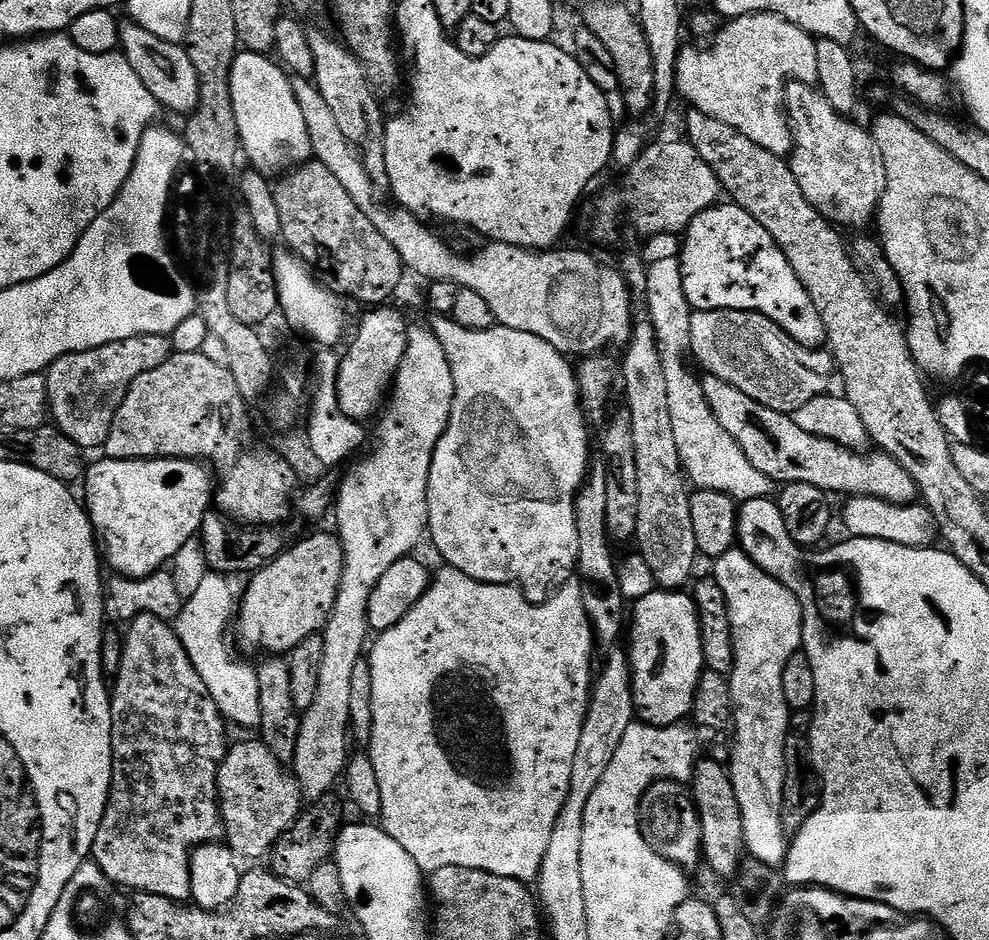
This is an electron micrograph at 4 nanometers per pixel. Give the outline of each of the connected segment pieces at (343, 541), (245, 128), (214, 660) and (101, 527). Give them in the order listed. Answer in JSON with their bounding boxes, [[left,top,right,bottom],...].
[[291,326,456,802],[230,51,313,178],[174,574,262,730],[82,458,214,579]]

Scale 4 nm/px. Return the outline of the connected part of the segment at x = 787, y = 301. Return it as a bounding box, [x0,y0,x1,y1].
[679,202,826,348]

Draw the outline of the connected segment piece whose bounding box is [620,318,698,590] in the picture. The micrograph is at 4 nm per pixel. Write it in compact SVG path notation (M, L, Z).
M637 319L633 323L632 337L623 352L620 376L628 399L626 410L632 419L628 425L630 434L634 434L634 467L638 473L638 526L634 544L640 547L640 556L660 583L657 585L664 590L680 590L688 579L693 579L698 553L690 519L690 488L678 454L678 441L674 439L674 421L670 418L666 370L662 370L660 344L650 319Z

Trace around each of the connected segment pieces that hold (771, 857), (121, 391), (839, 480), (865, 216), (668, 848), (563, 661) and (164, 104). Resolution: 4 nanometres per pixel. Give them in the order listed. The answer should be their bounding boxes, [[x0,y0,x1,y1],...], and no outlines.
[[714,547,804,869],[46,334,172,449],[700,375,918,504],[784,80,884,228],[640,780,701,870],[366,566,594,882],[119,22,198,114]]

